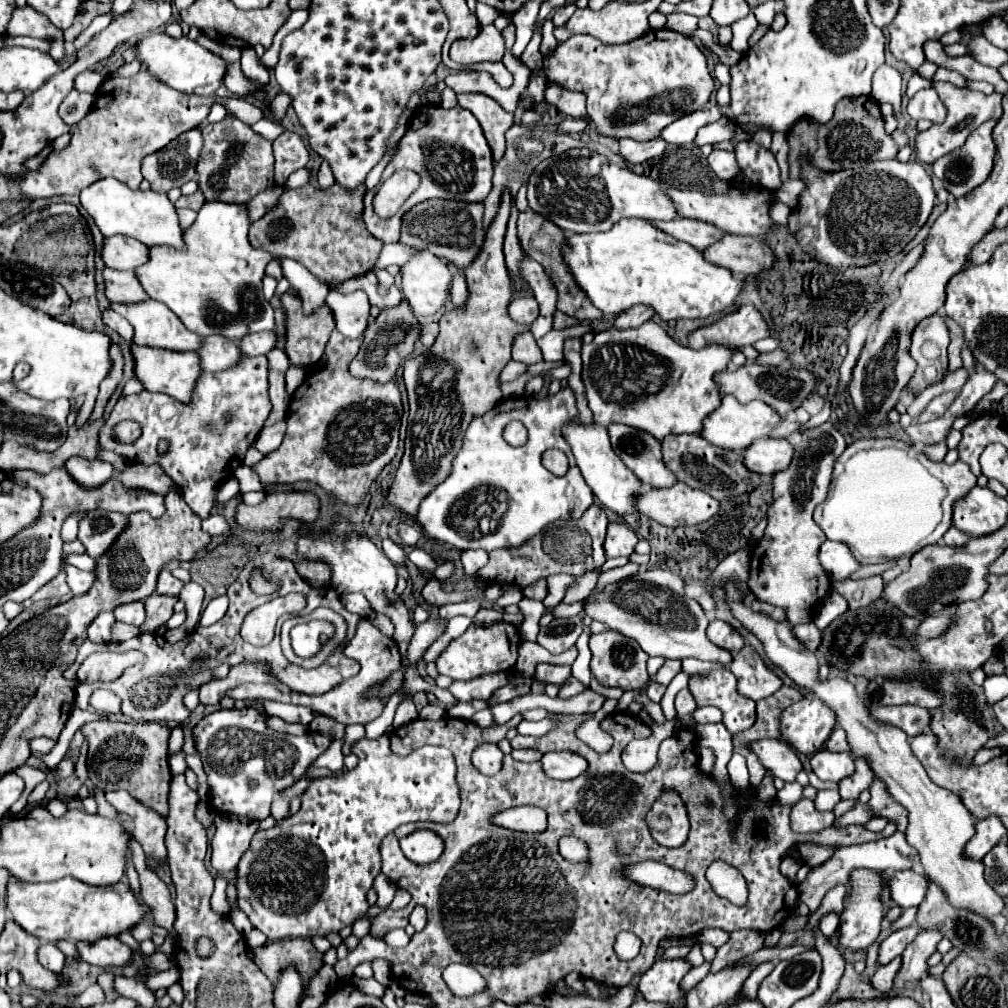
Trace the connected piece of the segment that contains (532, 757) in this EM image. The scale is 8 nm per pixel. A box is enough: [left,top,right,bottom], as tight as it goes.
[512,749,542,761]

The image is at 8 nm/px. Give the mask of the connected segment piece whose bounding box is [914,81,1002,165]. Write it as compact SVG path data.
M932 81L932 87L936 89L936 93L940 95L942 103L946 105L946 119L944 123L934 123L930 129L926 131L920 131L914 139L914 155L920 163L928 163L932 165L936 159L940 159L942 155L954 151L956 147L960 147L966 137L980 125L984 123L986 119L998 119L1002 115L1002 105L1000 105L1000 99L1002 95L998 93L992 93L992 95L984 95L984 93L978 93L978 91L970 91L970 89L960 89L952 83L940 83L940 81Z

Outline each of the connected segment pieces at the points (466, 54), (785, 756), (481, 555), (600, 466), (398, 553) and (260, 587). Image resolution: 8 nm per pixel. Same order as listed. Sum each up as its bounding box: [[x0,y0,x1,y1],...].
[[450,25,504,63],[750,739,802,783],[460,549,488,577],[564,423,642,515],[382,538,408,569],[250,571,278,595]]

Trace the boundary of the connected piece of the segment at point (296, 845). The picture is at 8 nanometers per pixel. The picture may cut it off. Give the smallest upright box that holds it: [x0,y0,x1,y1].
[236,735,460,941]

